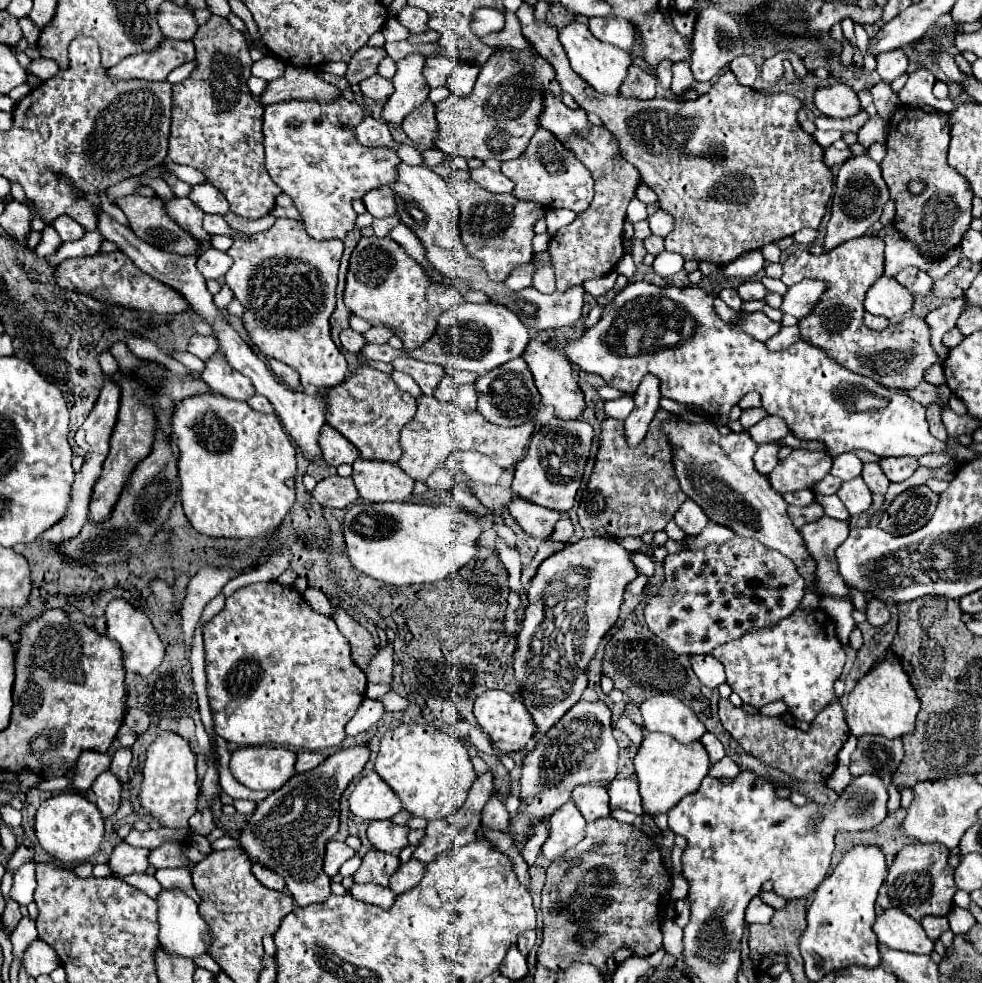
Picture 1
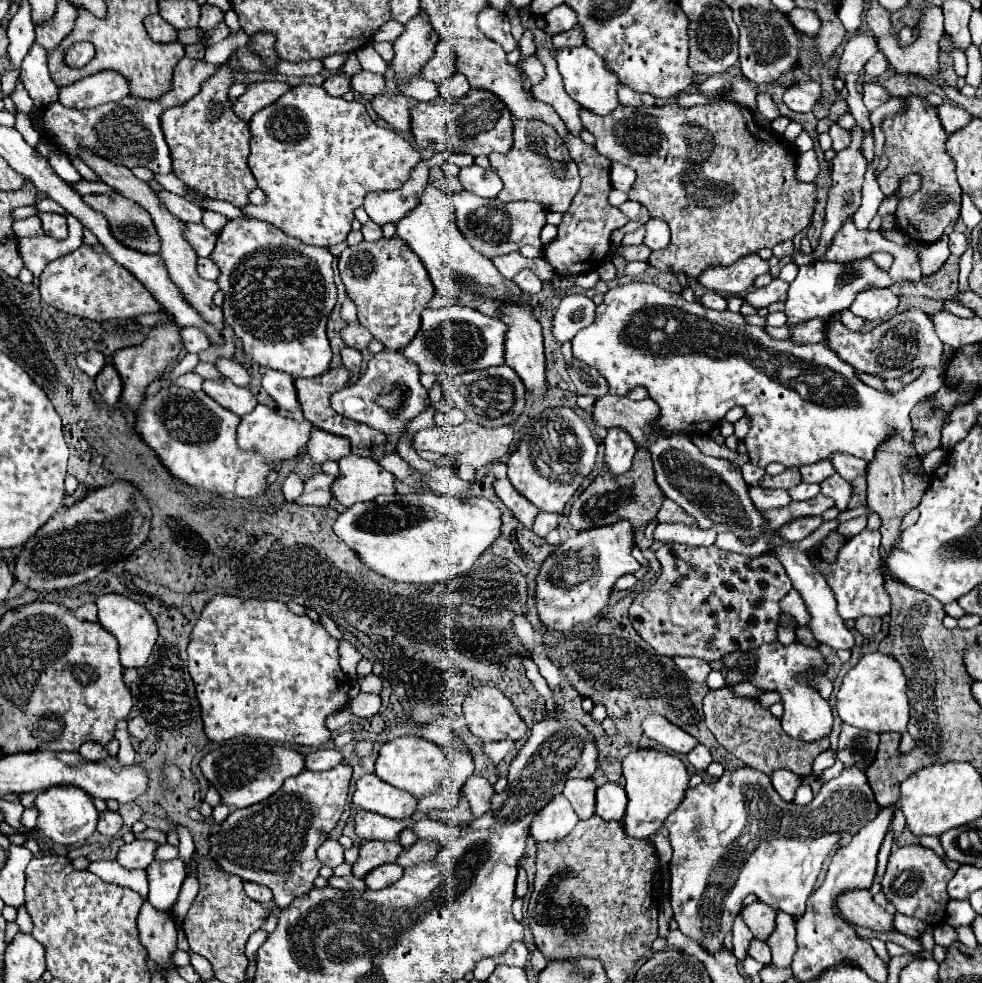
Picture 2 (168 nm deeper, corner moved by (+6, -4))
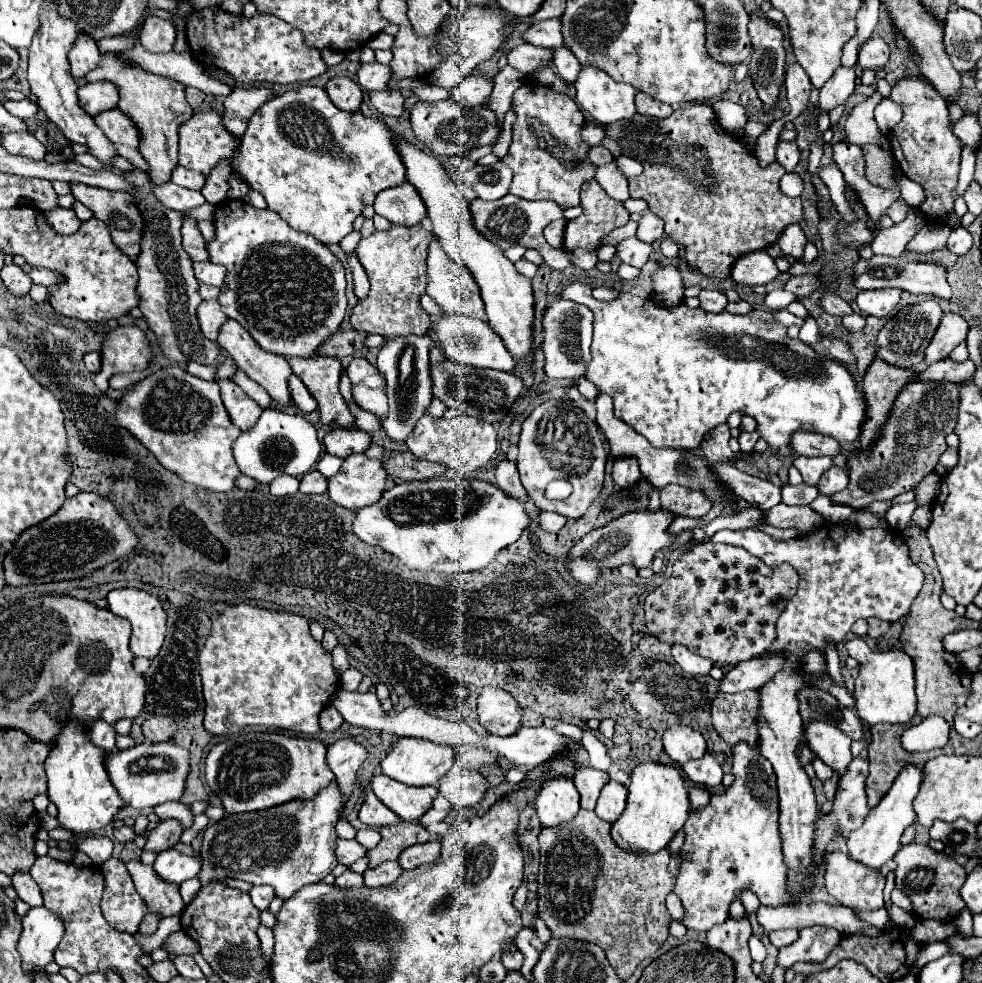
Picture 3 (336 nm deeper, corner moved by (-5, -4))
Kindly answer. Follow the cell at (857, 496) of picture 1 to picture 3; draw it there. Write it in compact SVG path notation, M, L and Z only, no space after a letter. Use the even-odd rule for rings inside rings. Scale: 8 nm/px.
M831 466L827 472L823 472L823 476L819 478L819 492L821 494L827 494L827 496L833 496L835 492L841 492L845 490L849 484L849 476L845 474L843 468L839 466Z

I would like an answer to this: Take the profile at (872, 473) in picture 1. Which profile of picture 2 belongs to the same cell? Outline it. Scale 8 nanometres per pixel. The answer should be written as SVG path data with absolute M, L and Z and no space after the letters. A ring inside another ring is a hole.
M834 454L832 464L834 464L836 472L848 482L852 482L858 476L866 476L866 468L868 468L868 462L848 456L848 454Z

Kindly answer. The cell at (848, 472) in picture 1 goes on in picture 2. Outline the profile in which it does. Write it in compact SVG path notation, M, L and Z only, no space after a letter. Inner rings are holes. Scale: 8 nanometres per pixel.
M820 460L820 462L810 464L810 466L800 466L802 482L816 482L816 484L820 484L828 476L832 476L834 472L836 470L832 468L832 462L830 460Z

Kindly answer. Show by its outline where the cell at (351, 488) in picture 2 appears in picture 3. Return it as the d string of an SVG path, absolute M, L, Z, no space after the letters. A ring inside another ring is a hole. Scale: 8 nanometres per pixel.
M351 454L343 460L341 470L329 478L329 498L351 510L375 504L387 482L387 472L381 460L371 460L365 454Z

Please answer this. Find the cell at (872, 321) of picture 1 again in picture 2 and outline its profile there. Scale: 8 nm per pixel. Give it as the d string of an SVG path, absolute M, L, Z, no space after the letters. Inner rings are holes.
M850 310L840 312L840 318L842 318L842 322L844 322L844 324L846 324L850 330L860 330L860 328L864 326L864 318L854 316Z

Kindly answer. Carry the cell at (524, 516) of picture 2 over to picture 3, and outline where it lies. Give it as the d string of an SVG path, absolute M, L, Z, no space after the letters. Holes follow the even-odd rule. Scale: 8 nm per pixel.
M501 460L497 464L497 468L495 468L495 478L497 478L497 486L503 488L505 492L509 492L511 496L519 496L519 498L525 498L527 496L525 488L521 486L517 464L515 462Z

